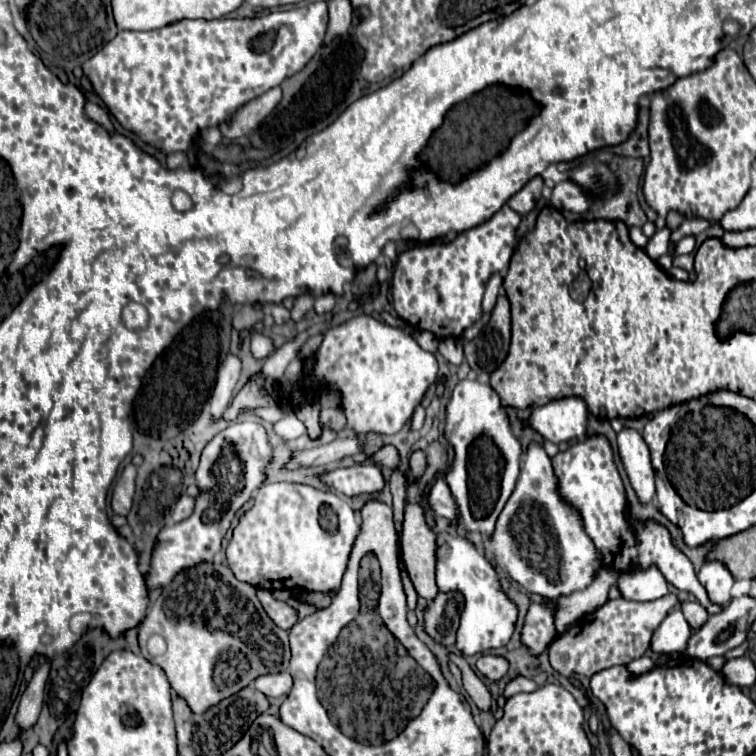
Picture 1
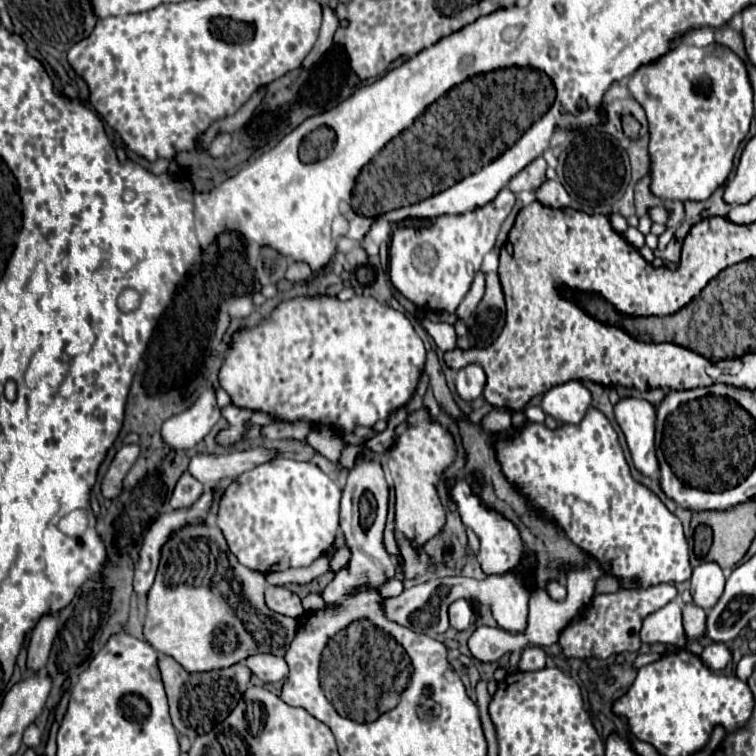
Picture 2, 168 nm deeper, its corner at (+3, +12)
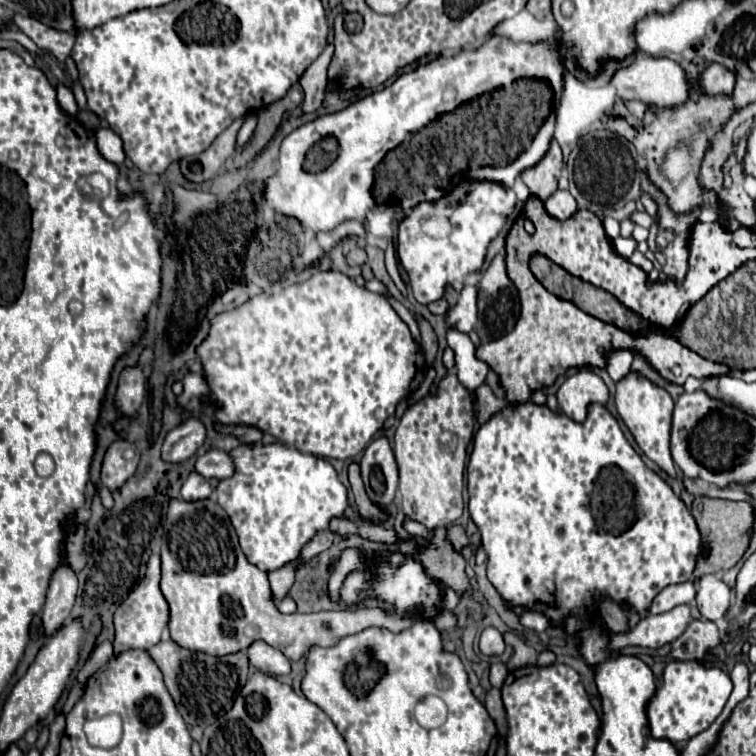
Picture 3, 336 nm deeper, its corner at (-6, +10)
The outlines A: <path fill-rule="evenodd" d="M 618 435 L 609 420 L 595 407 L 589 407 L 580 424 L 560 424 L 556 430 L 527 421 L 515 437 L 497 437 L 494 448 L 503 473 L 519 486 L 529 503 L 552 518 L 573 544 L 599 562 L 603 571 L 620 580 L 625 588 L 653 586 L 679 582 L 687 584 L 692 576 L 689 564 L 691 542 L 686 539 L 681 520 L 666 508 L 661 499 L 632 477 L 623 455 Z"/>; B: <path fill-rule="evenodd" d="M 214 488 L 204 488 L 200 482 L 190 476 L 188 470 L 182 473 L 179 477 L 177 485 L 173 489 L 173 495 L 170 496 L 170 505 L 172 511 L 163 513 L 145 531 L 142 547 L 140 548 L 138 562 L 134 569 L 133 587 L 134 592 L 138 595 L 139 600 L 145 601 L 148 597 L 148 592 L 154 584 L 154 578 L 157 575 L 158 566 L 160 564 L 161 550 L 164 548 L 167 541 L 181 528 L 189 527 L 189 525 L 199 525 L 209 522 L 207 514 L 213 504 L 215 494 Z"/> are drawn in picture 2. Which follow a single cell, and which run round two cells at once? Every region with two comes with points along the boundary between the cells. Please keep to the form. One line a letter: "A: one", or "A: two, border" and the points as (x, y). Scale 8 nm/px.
A: one
B: two, border (204, 488), (200, 496), (193, 503), (173, 510)

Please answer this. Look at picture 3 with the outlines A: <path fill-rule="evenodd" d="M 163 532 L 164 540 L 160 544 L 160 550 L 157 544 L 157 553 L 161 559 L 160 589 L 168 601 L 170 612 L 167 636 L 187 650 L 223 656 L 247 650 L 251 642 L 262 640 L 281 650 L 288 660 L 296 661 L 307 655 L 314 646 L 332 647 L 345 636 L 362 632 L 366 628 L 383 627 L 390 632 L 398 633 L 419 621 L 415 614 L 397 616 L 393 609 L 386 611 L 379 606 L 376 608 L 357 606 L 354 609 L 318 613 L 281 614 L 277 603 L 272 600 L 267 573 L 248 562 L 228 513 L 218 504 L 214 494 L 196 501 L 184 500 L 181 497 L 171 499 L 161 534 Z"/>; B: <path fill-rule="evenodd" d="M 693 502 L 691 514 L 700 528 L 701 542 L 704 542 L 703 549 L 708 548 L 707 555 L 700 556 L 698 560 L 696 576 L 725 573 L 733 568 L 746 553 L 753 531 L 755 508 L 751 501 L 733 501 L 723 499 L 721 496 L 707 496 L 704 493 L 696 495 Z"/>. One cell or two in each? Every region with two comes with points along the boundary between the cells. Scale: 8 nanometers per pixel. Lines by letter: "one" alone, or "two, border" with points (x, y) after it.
A: one
B: one

